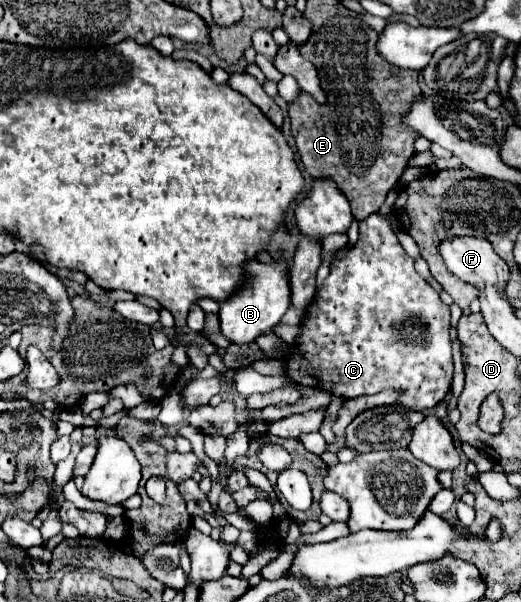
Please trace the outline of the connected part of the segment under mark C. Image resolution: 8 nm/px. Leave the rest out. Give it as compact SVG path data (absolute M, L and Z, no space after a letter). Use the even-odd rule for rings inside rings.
M397 190L389 194L379 212L359 222L357 244L343 260L333 262L329 276L305 312L297 348L287 358L287 376L303 386L315 386L343 398L377 394L385 388L401 388L405 390L405 396L401 398L403 406L411 410L427 410L445 398L453 378L449 336L451 312L449 306L441 302L439 294L415 272L413 260L397 240L391 222L387 220L395 200Z

